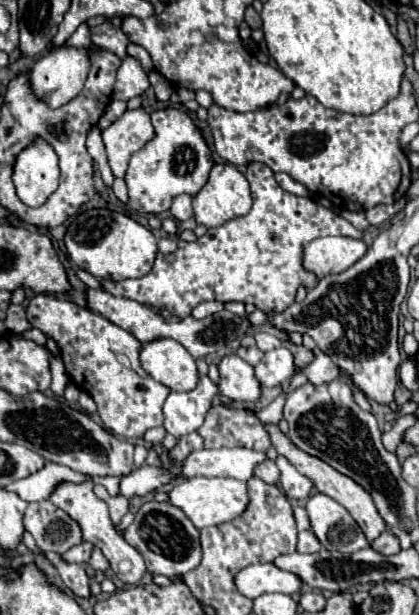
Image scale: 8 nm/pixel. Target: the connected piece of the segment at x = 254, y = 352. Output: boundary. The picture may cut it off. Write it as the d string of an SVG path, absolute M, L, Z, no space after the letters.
M239 347L237 355L239 355L243 361L247 361L249 365L253 365L253 367L255 367L255 365L261 361L261 357L263 357L263 351L259 351L257 347L249 347L249 349L243 349L243 347Z

